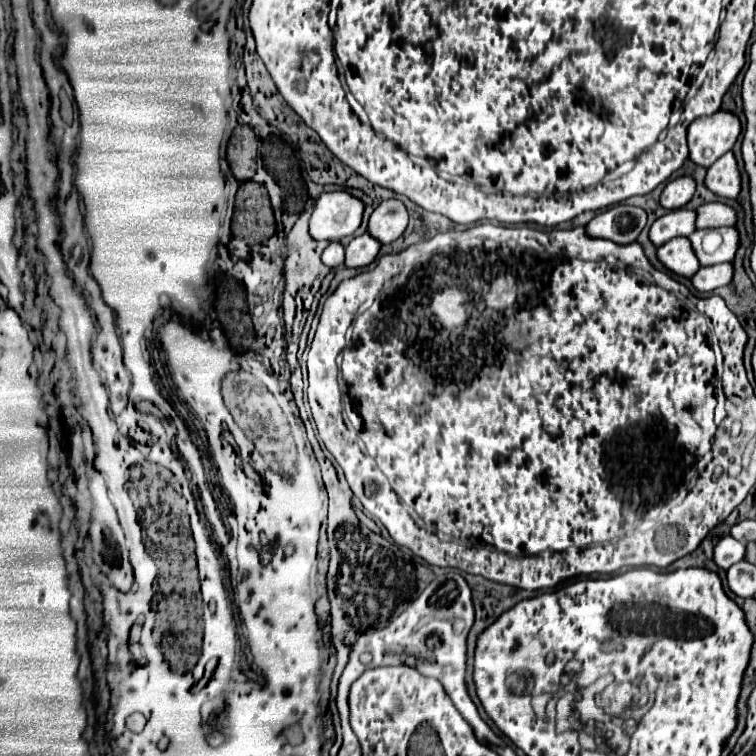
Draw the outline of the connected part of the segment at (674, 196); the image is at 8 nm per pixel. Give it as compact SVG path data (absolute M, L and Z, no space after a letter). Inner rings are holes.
M681 176L665 186L659 204L667 210L677 210L683 208L693 198L693 194L695 194L695 180L691 176Z

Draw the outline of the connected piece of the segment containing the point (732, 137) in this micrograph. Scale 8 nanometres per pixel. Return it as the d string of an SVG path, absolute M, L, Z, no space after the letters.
M719 110L713 116L697 118L687 130L689 160L697 166L709 168L733 148L739 132L739 118L731 112Z

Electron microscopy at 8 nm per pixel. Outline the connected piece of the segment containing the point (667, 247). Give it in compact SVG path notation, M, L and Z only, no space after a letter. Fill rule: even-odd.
M673 238L657 248L659 262L673 274L691 278L699 270L699 260L693 254L689 238Z

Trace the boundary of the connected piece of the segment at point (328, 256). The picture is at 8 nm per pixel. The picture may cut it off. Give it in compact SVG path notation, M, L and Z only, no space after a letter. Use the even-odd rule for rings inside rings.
M331 242L331 244L323 250L321 260L323 260L323 264L329 266L329 268L343 266L343 260L345 260L345 248L343 248L339 242Z

